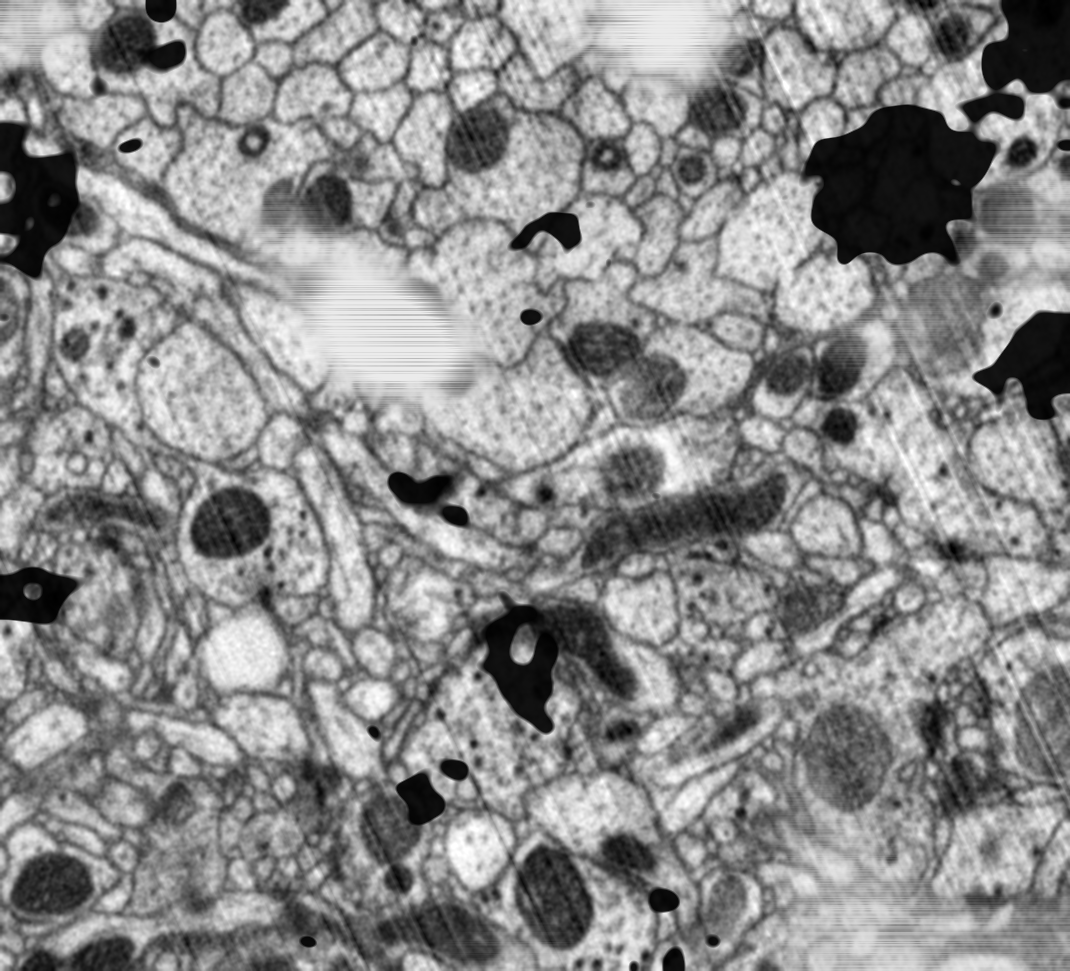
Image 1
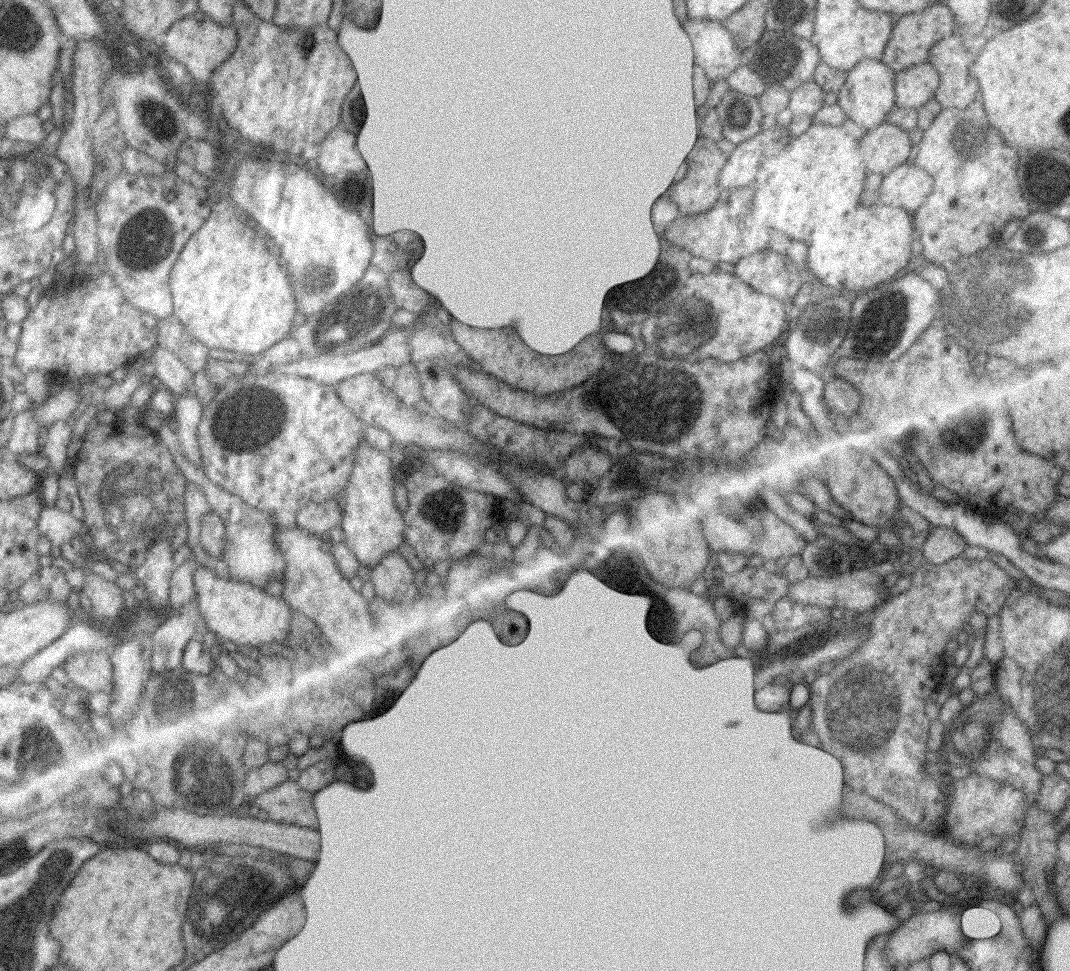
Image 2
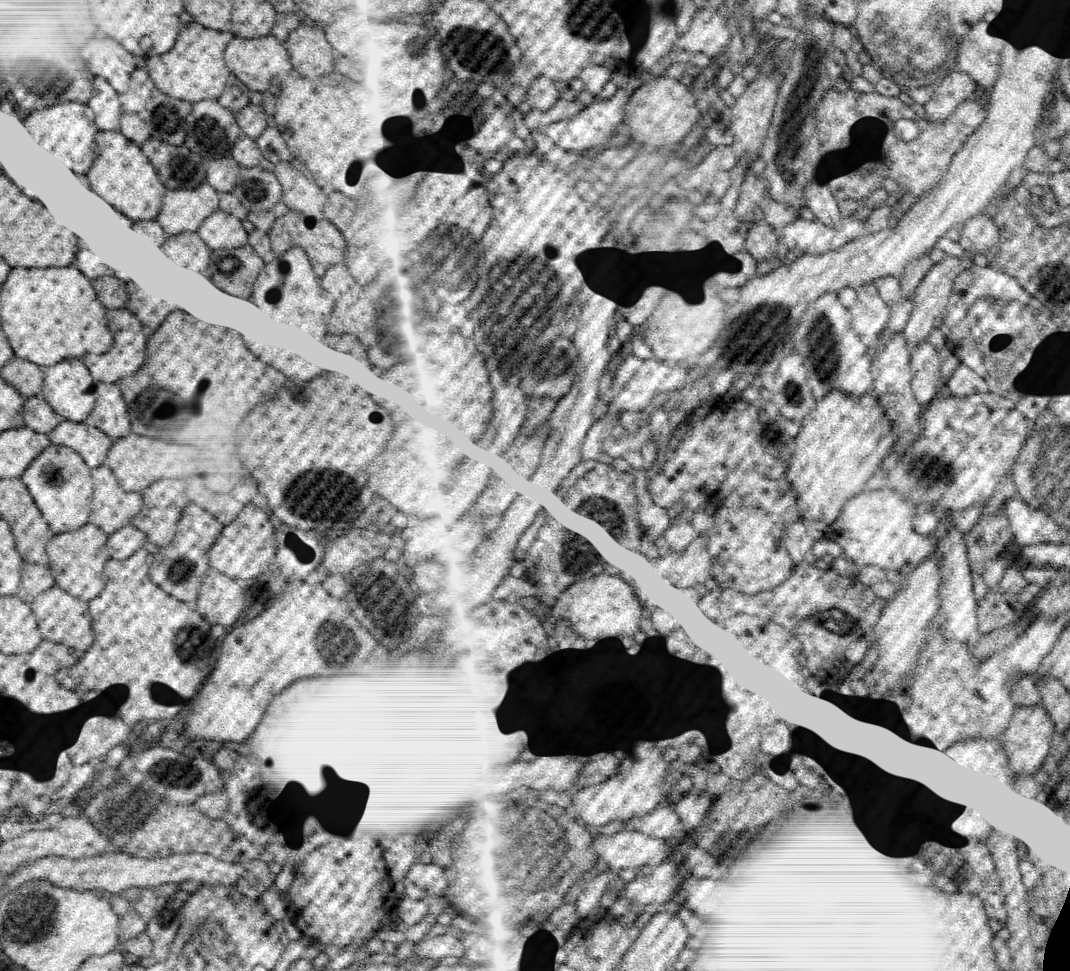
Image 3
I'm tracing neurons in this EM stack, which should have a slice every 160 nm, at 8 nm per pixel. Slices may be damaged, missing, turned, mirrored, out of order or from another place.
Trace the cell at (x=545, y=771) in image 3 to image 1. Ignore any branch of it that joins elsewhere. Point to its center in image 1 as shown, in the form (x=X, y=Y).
(x=162, y=492)

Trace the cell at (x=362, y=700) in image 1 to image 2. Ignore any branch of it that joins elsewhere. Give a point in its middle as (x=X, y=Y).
(x=387, y=619)

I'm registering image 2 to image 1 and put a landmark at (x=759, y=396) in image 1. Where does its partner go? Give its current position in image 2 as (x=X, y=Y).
(x=788, y=346)

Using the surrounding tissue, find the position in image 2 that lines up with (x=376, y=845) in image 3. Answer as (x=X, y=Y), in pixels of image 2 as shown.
(x=141, y=353)

